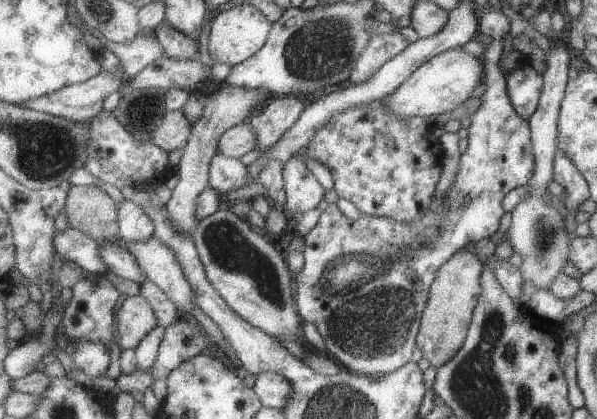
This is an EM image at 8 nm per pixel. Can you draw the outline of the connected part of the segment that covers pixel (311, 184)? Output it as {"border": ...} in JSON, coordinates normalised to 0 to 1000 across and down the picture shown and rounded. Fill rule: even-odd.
{"border":[[[494,372],[479,391],[479,453],[482,484],[477,499],[491,513],[531,499],[541,482],[544,444],[518,406],[513,372]]]}

